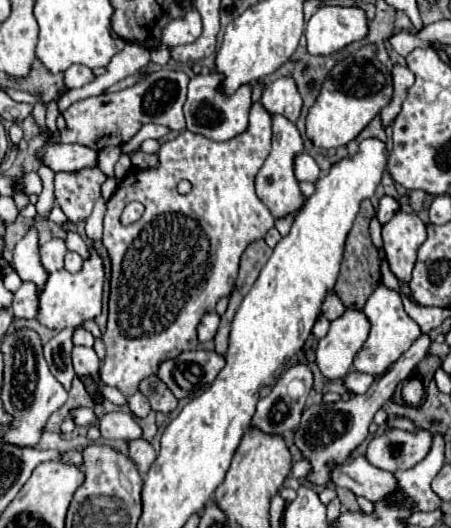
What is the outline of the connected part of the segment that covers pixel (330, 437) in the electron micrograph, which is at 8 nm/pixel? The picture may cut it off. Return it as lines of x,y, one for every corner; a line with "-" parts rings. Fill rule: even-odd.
423,333
395,363
393,367
383,373
381,377
375,379
375,383
369,387
367,393
363,395
351,395
349,401
337,401
337,403
321,403
321,405
313,405
309,409
303,411
301,415
301,425
299,431
295,433
295,445
303,451
305,457
309,457
309,461
313,461
313,473
309,473
309,481
317,483
317,485
325,485
329,481
329,477
325,477
325,461
329,461
329,457
341,457
341,461
345,461
345,457
349,457
349,453
361,445
367,437
367,427
371,425
375,413
383,407
383,403
387,403
395,391
395,387
409,379
411,371
417,367
417,363
429,353
429,345
431,345
431,337
427,333

